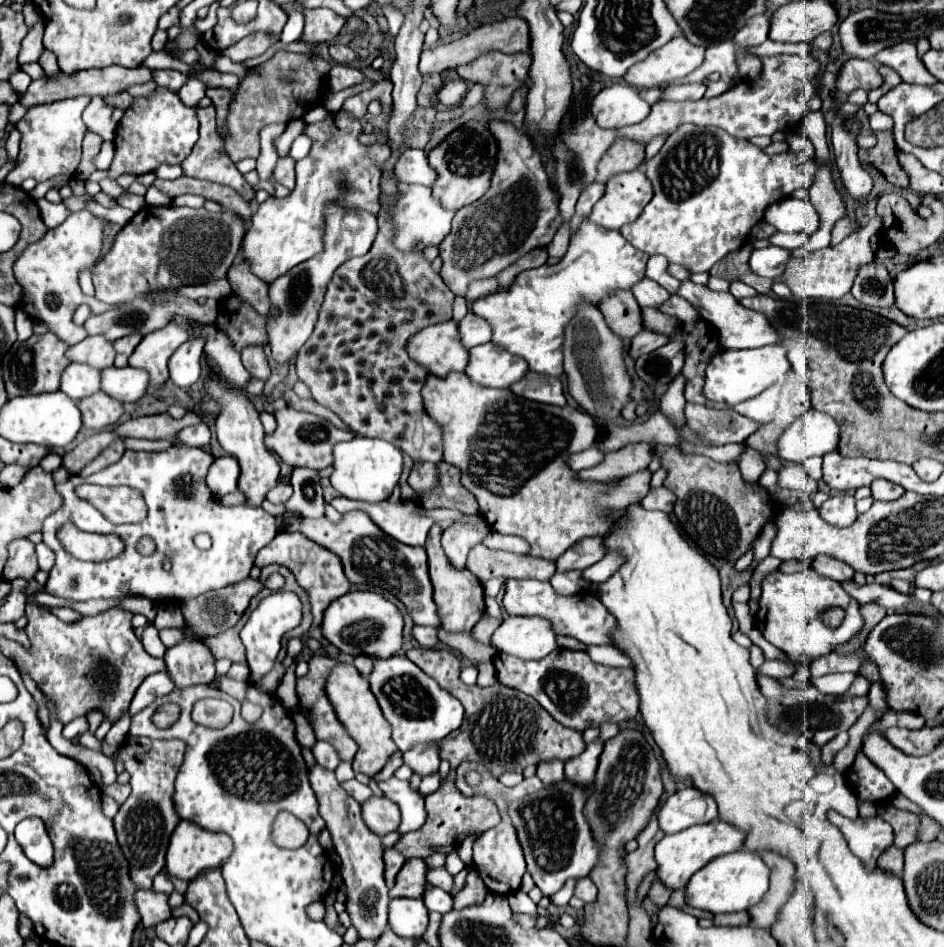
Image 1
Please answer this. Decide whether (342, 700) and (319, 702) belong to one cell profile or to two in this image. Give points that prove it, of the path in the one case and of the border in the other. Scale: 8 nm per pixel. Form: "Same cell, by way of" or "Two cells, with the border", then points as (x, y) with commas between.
Two cells, with the border (331, 674), (327, 679), (327, 695), (335, 708), (336, 716), (339, 717), (339, 721), (343, 723), (345, 728)

